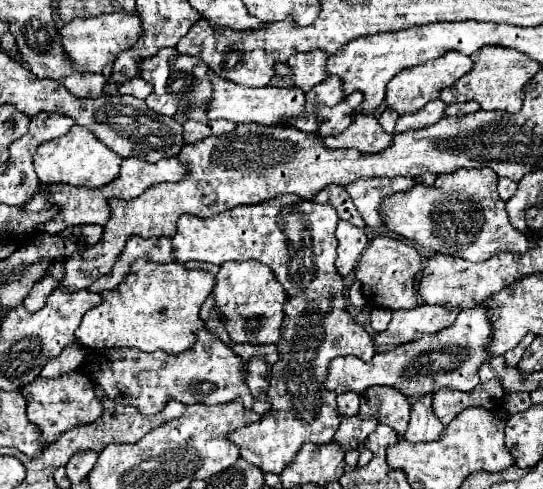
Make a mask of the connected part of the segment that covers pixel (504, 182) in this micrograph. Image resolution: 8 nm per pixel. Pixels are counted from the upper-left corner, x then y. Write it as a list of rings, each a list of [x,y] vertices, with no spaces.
[[[499,179],[499,195],[503,201],[511,199],[511,195],[515,195],[515,187],[517,183],[511,181],[511,179]]]

